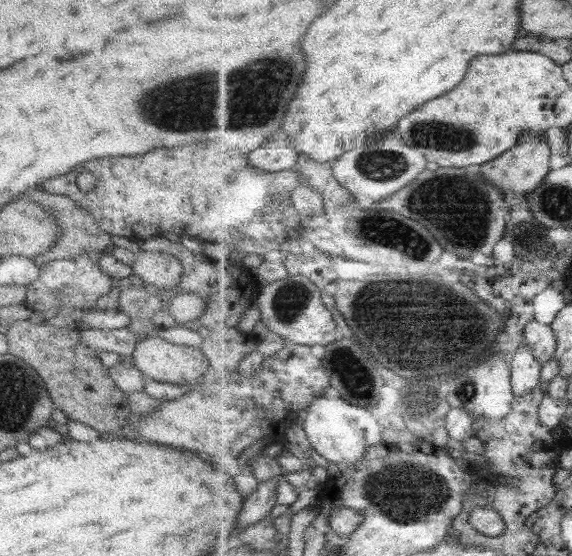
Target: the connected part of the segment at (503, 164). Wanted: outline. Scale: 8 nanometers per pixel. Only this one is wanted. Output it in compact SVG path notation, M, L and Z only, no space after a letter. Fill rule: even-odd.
M525 131L515 148L504 152L494 161L480 165L481 175L496 184L503 191L503 194L514 192L519 200L524 199L537 189L552 171L551 164L549 164L552 149L552 145L547 142L546 135Z

